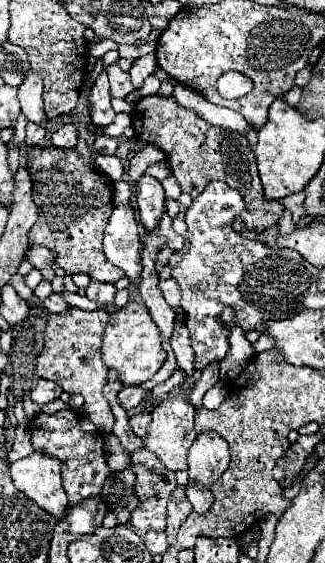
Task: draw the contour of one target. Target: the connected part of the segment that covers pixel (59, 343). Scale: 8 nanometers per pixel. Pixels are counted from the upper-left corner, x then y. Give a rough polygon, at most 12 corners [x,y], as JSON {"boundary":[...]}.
{"boundary":[[49,315],[37,375],[69,395],[106,437],[101,341],[109,315]]}

